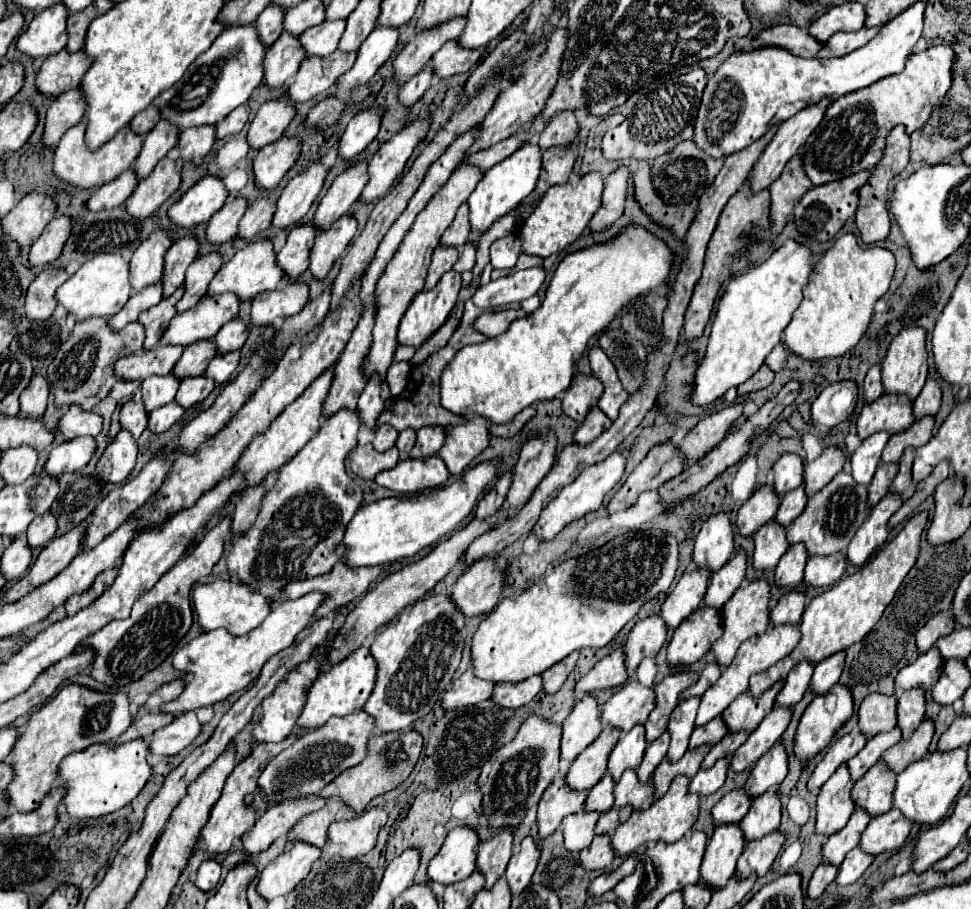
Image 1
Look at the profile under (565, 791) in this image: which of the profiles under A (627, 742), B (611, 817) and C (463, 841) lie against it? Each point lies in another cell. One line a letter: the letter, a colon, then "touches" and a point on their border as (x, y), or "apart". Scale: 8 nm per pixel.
A: apart
B: apart
C: apart

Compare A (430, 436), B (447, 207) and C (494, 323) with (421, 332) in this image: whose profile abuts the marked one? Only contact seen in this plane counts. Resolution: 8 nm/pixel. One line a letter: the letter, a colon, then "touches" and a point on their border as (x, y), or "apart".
A: apart
B: touches (402, 317)
C: apart

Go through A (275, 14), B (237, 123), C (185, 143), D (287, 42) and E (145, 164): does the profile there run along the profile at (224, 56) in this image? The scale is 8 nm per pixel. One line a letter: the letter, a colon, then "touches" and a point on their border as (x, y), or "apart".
A: touches (259, 37)
B: touches (230, 113)
C: touches (198, 126)
D: touches (263, 65)
E: touches (171, 123)

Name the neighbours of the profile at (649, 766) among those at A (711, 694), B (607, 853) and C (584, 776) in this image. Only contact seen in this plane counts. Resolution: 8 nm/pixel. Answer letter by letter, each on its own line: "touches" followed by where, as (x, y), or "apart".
A: apart
B: apart
C: apart

